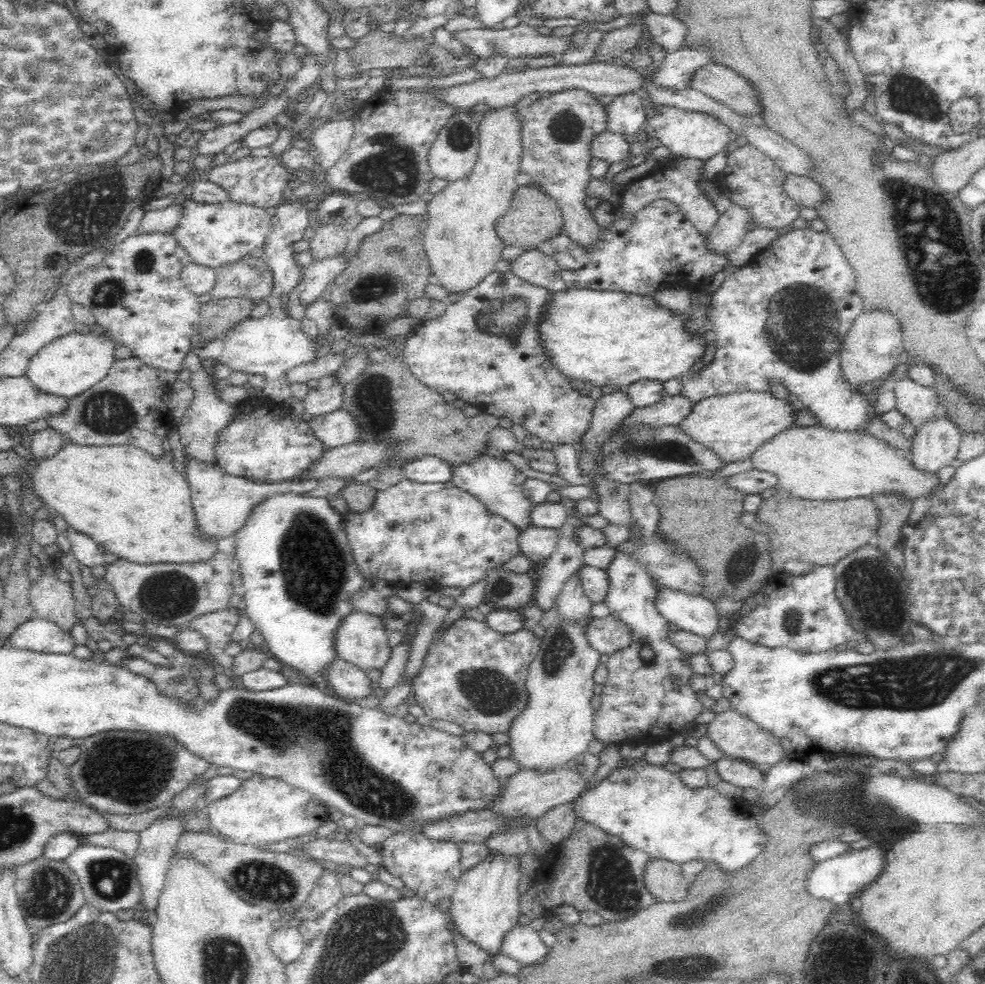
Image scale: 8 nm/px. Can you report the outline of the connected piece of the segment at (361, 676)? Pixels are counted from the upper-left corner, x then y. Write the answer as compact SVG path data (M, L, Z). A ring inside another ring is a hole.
M340 658L334 660L327 673L330 690L336 692L336 696L345 700L360 700L374 694L375 685L368 678L372 673L360 669L351 662Z

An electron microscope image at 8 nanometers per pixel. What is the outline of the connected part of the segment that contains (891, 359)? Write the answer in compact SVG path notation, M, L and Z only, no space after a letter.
M864 308L854 318L840 349L844 375L848 383L864 385L888 375L900 362L900 354L906 351L905 331L898 315L885 308Z

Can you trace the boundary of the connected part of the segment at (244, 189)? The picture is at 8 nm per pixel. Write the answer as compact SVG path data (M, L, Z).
M244 156L234 162L226 161L215 168L209 169L208 180L219 184L229 193L229 199L252 204L260 208L277 208L280 200L284 200L289 195L291 181L290 170L286 168L278 156Z

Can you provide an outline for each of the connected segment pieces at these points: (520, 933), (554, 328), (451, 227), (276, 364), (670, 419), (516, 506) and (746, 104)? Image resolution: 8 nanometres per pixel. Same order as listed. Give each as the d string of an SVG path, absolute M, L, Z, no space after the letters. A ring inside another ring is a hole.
M520 923L506 935L501 952L526 967L544 964L550 950L532 925Z
M567 288L556 292L556 298L548 304L546 318L540 322L540 331L552 361L564 375L594 386L612 384L621 389L642 379L664 382L686 375L704 356L706 348L716 345L717 340L714 327L708 326L708 322L702 332L690 332L684 314L662 307L652 295L589 288Z
M517 106L490 109L481 120L480 152L472 174L451 182L435 194L427 206L427 227L422 230L423 244L431 280L446 292L468 292L495 271L506 246L497 235L496 222L508 212L518 184L521 143L520 124L523 110Z
M280 305L271 308L260 318L246 317L233 324L227 331L222 337L213 337L212 340L203 339L191 349L191 352L201 360L210 360L212 364L228 366L234 371L247 373L250 377L261 374L266 378L262 394L272 402L289 404L292 397L291 389L289 382L283 379L285 375L283 372L295 364L316 359L317 340L311 340L306 336L300 321L284 314Z
M682 393L675 396L664 395L652 406L635 407L634 412L624 418L622 423L646 423L654 426L678 425L692 414L694 407L695 402Z
M484 454L470 464L452 465L452 471L454 484L478 498L490 512L513 524L520 533L532 527L530 516L535 504L523 491L527 477L510 462Z
M708 64L695 74L690 88L714 98L744 118L765 112L757 87L740 73L722 64Z

